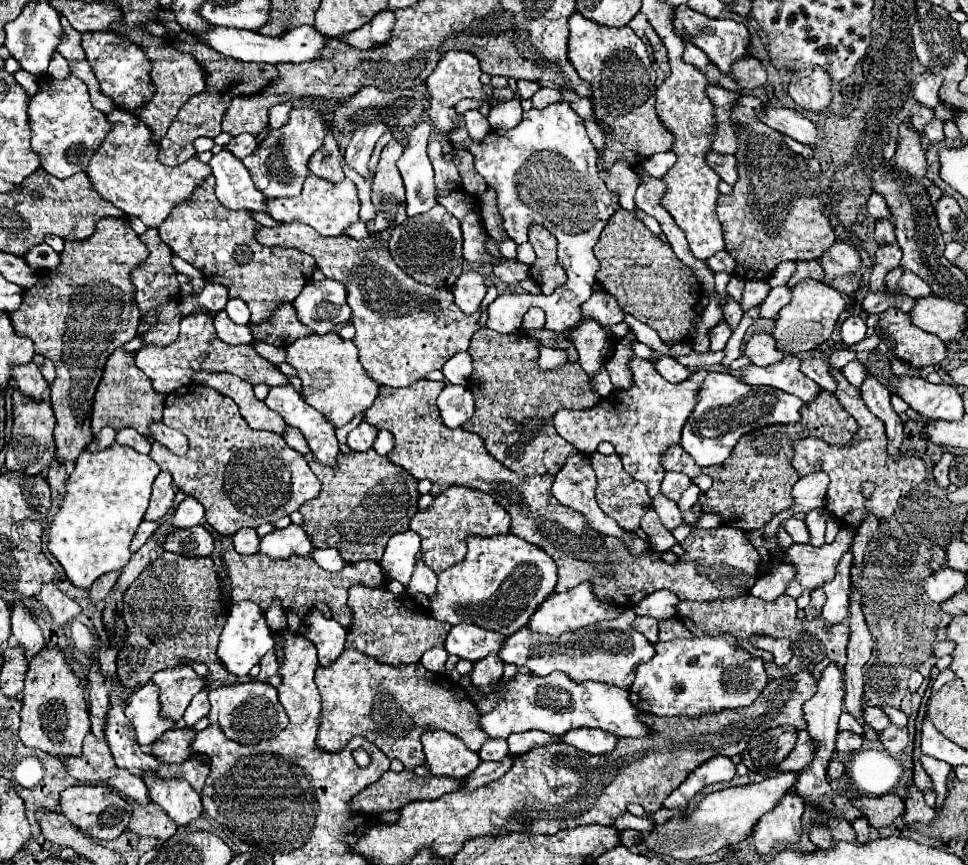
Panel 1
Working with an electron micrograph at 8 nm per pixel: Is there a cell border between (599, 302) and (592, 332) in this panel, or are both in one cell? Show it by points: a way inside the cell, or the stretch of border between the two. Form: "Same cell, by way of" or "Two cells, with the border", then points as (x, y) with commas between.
Two cells, with the border (571, 338), (581, 327), (581, 324), (589, 318), (594, 319), (595, 322), (598, 322), (604, 328)

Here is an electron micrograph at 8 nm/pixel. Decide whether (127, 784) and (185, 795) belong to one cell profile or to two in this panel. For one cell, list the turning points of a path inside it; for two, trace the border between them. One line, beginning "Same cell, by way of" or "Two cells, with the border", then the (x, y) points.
Two cells, with the border (144, 778), (144, 781), (148, 786), (151, 802)

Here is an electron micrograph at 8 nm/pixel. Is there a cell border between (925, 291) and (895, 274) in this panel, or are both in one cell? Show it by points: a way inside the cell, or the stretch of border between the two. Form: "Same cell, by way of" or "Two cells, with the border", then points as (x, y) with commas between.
Two cells, with the border (905, 270), (905, 273), (902, 275), (902, 278), (898, 283), (900, 289), (905, 293), (905, 296)

